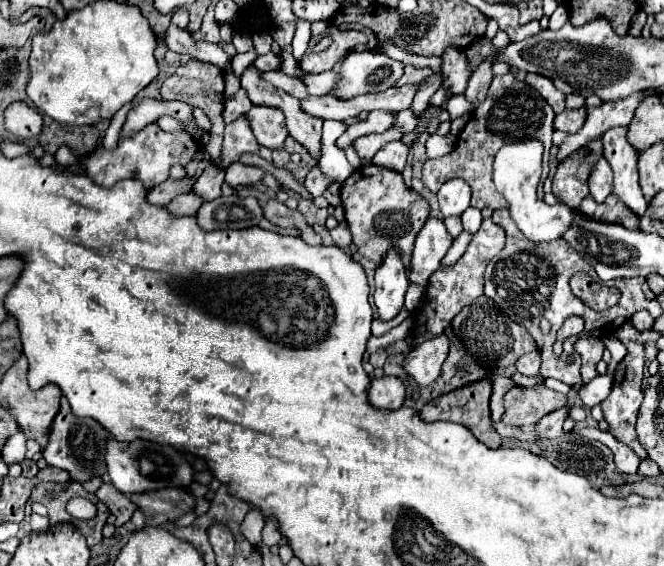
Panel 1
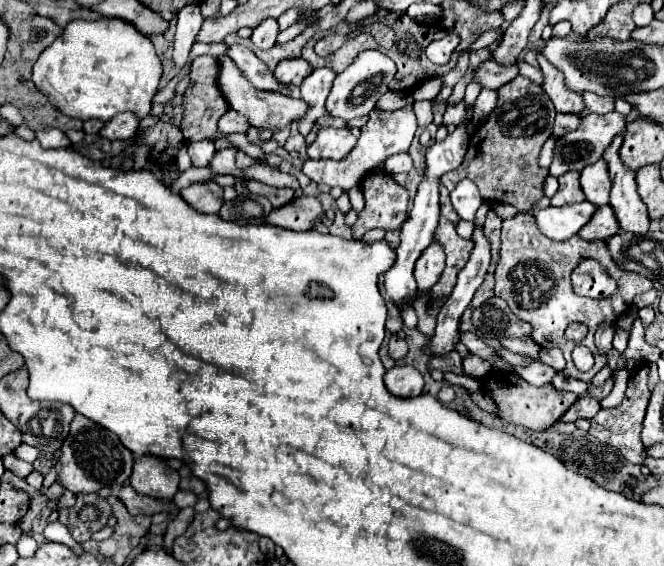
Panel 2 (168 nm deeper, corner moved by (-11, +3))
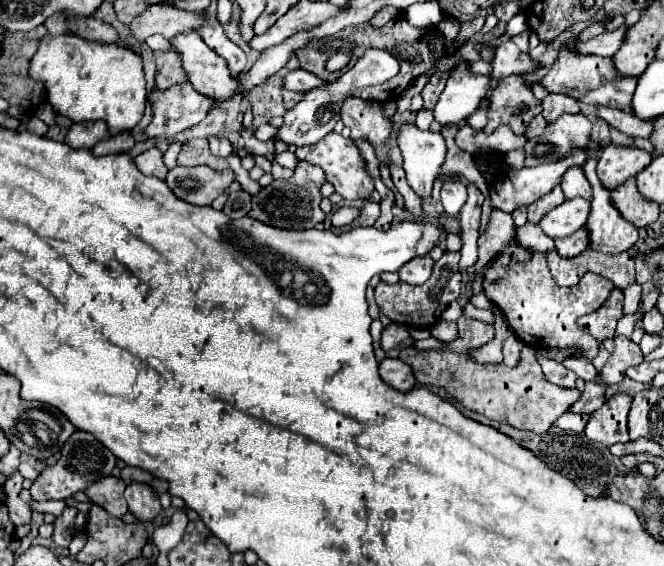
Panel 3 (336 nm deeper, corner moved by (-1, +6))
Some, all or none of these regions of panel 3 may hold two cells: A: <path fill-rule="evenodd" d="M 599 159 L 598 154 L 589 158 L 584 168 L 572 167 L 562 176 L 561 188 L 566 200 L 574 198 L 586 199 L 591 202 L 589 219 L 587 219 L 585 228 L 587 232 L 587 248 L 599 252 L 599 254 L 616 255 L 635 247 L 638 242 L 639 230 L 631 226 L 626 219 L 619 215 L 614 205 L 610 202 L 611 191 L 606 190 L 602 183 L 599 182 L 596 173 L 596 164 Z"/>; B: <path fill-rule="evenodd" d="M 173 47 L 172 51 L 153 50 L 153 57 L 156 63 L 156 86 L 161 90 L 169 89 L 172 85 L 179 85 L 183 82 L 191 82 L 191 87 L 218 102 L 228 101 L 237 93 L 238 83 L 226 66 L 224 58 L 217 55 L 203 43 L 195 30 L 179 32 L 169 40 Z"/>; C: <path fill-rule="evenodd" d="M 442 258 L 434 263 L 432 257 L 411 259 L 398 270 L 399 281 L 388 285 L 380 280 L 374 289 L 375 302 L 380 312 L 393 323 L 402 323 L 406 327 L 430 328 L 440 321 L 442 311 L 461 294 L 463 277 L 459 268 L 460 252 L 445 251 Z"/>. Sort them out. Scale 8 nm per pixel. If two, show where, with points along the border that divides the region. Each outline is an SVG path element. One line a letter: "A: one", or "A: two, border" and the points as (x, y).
A: two, border (582, 168), (583, 174), (592, 190), (591, 202)
B: two, border (174, 49), (180, 60), (181, 69), (188, 81)
C: two, border (435, 263), (432, 266), (431, 275), (421, 284), (414, 285), (399, 280)

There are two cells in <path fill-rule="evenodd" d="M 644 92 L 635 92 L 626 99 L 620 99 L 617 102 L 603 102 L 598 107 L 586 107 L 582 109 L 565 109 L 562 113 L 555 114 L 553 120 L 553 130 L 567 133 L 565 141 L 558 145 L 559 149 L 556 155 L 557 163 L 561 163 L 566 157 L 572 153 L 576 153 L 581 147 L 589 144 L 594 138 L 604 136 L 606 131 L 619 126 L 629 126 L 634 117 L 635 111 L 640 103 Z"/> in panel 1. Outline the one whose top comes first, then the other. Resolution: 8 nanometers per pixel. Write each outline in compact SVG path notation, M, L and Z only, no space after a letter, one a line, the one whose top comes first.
M635 92L617 102L603 102L598 107L586 107L585 123L576 133L568 134L558 145L557 163L561 163L572 153L589 144L594 138L604 136L606 131L619 126L629 126L644 92Z
M586 108L565 109L562 113L555 114L553 120L553 130L563 133L573 134L584 125L586 118Z

